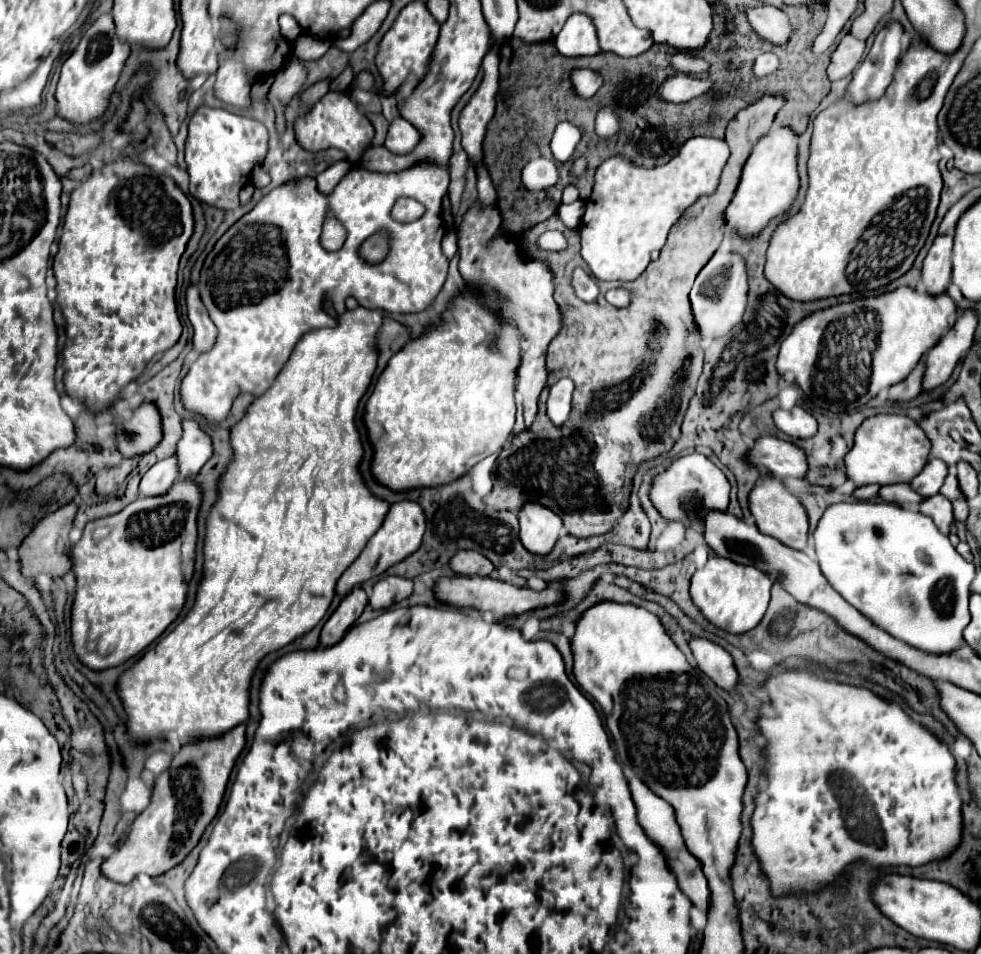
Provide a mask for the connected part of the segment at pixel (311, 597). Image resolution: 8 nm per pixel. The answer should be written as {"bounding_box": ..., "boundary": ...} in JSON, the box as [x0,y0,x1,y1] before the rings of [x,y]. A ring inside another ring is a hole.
{"bounding_box":[116,305,426,745],"boundary":[[[358,305],[356,309],[346,309],[346,313],[342,313],[336,319],[336,327],[312,329],[312,331],[304,333],[302,339],[292,349],[292,353],[290,353],[288,361],[284,363],[282,371],[276,375],[272,387],[264,395],[254,399],[252,405],[246,409],[244,417],[230,429],[232,459],[230,459],[226,471],[218,479],[216,503],[212,505],[212,509],[208,513],[208,519],[206,519],[206,535],[204,535],[204,547],[202,547],[204,565],[202,565],[202,579],[198,581],[198,589],[196,589],[196,601],[194,601],[192,609],[186,613],[186,617],[172,629],[172,633],[162,637],[156,643],[154,651],[146,651],[130,669],[126,669],[120,675],[120,679],[116,683],[118,699],[120,699],[120,703],[122,703],[124,711],[126,711],[126,733],[130,735],[130,739],[136,745],[146,745],[146,743],[150,743],[152,739],[156,739],[160,735],[168,735],[170,731],[178,733],[178,739],[180,739],[182,745],[190,745],[192,741],[196,741],[196,737],[200,737],[200,739],[202,737],[204,739],[218,737],[218,735],[224,735],[230,729],[238,727],[240,723],[244,723],[248,719],[250,677],[252,677],[258,661],[266,653],[276,651],[276,649],[288,645],[292,639],[308,633],[324,617],[326,609],[332,603],[334,591],[338,591],[338,595],[346,595],[354,585],[360,585],[366,579],[370,579],[370,577],[382,575],[388,567],[392,567],[394,563],[402,561],[404,557],[408,557],[410,553],[414,553],[420,547],[424,531],[426,531],[426,515],[424,515],[424,509],[420,507],[420,503],[412,501],[412,499],[404,499],[404,501],[398,501],[398,503],[394,503],[390,507],[388,501],[376,499],[376,495],[364,483],[364,477],[360,473],[360,463],[364,459],[364,447],[362,447],[362,441],[360,441],[358,425],[356,425],[356,411],[358,411],[360,397],[366,393],[368,385],[372,381],[372,375],[376,371],[376,361],[378,361],[376,337],[378,337],[380,325],[382,325],[380,309],[366,309],[366,307]]]}

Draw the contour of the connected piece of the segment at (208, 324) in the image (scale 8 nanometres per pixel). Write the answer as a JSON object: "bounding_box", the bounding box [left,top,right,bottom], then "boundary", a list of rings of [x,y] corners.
{"bounding_box":[186,285,216,353],"boundary":[[[190,285],[186,291],[186,307],[188,307],[188,319],[194,327],[194,349],[198,353],[204,353],[214,345],[216,327],[212,327],[212,321],[200,301],[196,285]]]}

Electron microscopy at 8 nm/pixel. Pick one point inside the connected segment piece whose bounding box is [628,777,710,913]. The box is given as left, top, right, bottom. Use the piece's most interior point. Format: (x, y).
(657, 817)

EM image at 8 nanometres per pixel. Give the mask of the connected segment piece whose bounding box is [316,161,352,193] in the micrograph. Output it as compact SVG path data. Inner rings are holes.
M338 161L336 165L330 165L328 169L324 169L324 171L316 177L318 189L320 189L322 193L330 193L330 191L334 189L334 185L348 173L350 167L352 167L350 161Z

